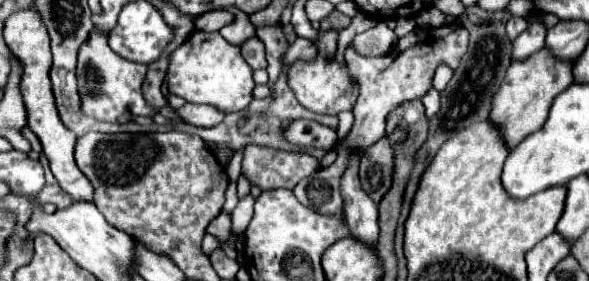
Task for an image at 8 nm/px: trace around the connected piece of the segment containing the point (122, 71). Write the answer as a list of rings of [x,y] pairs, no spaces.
[[[93,28],[89,38],[79,48],[77,56],[77,86],[81,96],[81,112],[101,122],[129,124],[133,116],[155,116],[157,110],[143,98],[143,80],[147,66],[129,62],[109,48],[109,32]]]

